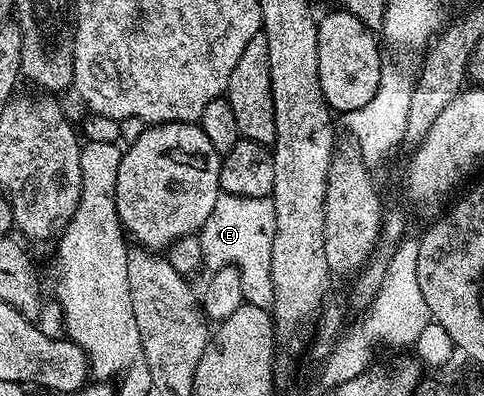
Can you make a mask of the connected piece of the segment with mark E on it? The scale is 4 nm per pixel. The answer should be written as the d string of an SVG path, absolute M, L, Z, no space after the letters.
M220 193L212 213L198 232L204 252L203 266L211 272L235 266L241 273L246 302L269 310L274 304L271 257L275 233L276 209L271 196L246 198Z

